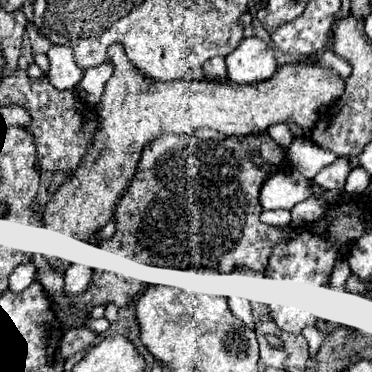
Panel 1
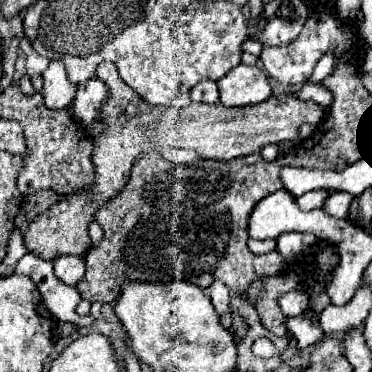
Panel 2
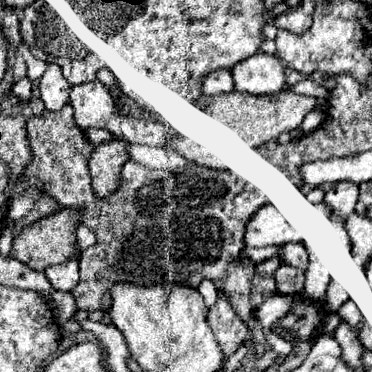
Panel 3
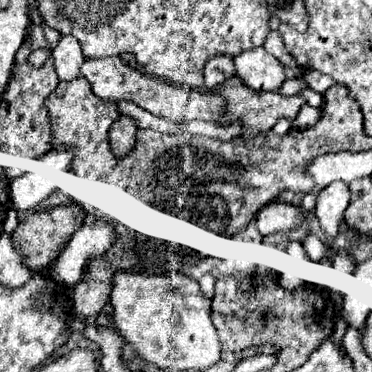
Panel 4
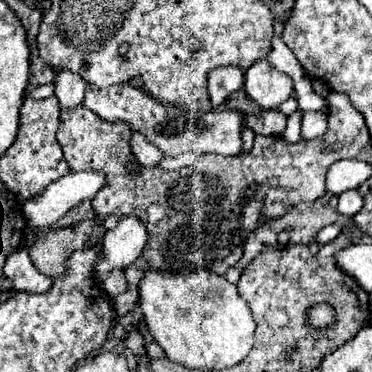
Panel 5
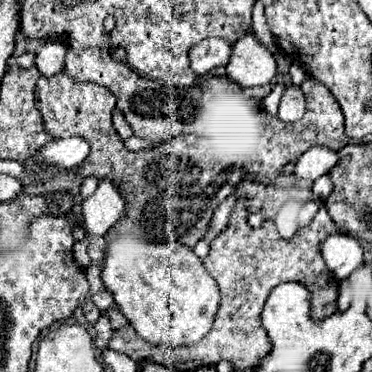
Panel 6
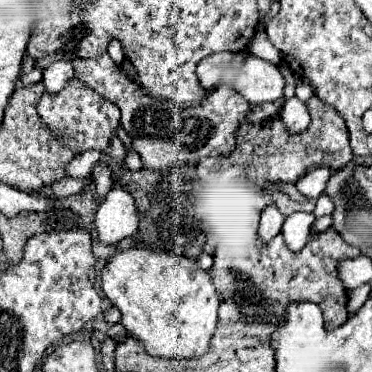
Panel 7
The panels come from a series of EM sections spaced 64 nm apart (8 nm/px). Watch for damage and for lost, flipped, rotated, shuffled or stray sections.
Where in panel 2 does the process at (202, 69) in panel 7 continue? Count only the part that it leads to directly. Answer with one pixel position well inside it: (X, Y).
(207, 92)

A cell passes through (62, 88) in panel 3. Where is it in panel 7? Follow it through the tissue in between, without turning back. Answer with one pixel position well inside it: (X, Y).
(56, 77)

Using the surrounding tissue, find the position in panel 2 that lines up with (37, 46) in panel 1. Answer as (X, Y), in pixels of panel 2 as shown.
(29, 61)

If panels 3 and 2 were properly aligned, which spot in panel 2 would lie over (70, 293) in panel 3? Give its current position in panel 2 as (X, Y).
(77, 287)

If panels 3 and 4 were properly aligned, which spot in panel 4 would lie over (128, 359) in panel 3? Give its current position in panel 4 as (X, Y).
(127, 355)

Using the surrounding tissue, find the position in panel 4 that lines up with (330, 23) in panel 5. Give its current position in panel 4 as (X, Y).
(329, 19)

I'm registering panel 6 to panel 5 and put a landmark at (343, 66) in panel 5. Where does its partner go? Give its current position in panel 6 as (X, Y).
(325, 52)

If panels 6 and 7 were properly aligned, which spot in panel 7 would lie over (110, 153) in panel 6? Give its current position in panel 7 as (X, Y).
(116, 170)

